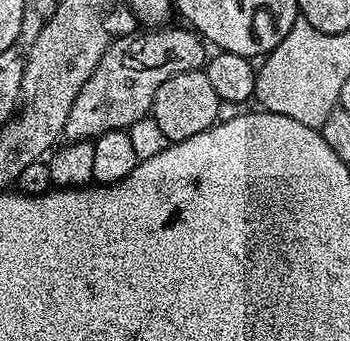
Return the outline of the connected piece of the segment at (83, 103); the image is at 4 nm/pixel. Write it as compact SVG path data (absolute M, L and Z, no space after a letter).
M174 27L139 30L133 36L113 39L94 74L86 78L86 86L78 90L74 106L70 106L70 118L66 118L64 127L65 141L93 141L110 130L131 129L131 124L151 113L154 94L158 94L158 86L162 86L166 78L183 72L198 72L205 67L205 41L191 27Z

